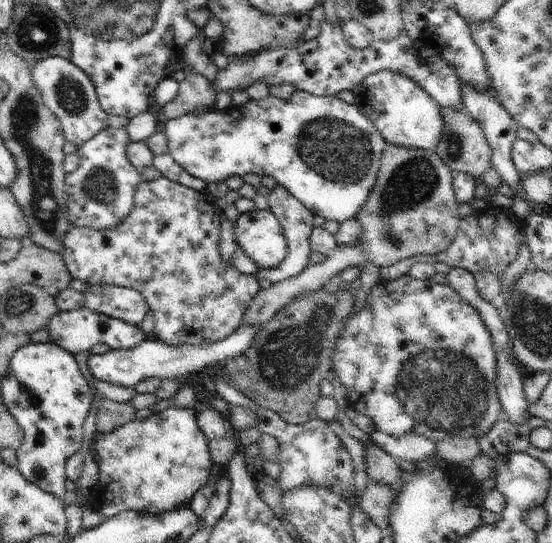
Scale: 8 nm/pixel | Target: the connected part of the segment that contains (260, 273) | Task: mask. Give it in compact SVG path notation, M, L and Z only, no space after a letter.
M277 184L272 190L272 193L267 196L267 199L269 201L269 210L278 218L282 229L285 231L288 251L284 261L276 269L265 270L260 268L251 276L257 280L270 279L270 281L275 284L276 282L297 276L304 268L310 265L309 255L312 251L309 246L309 237L314 227L312 220L314 219L315 213L312 213L305 205L302 205L288 189L280 184Z

